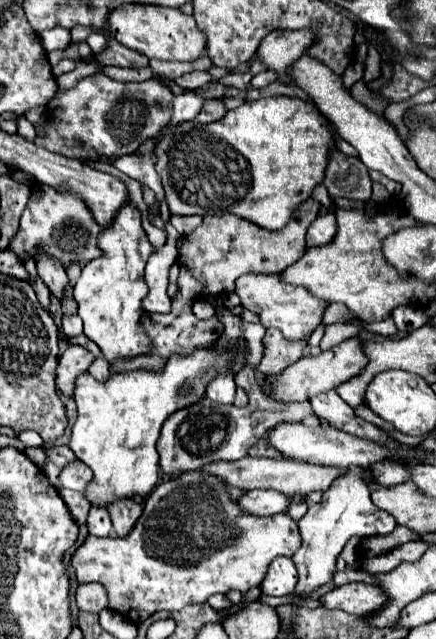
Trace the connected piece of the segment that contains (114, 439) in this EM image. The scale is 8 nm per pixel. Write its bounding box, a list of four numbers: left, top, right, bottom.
[70,308,266,506]

